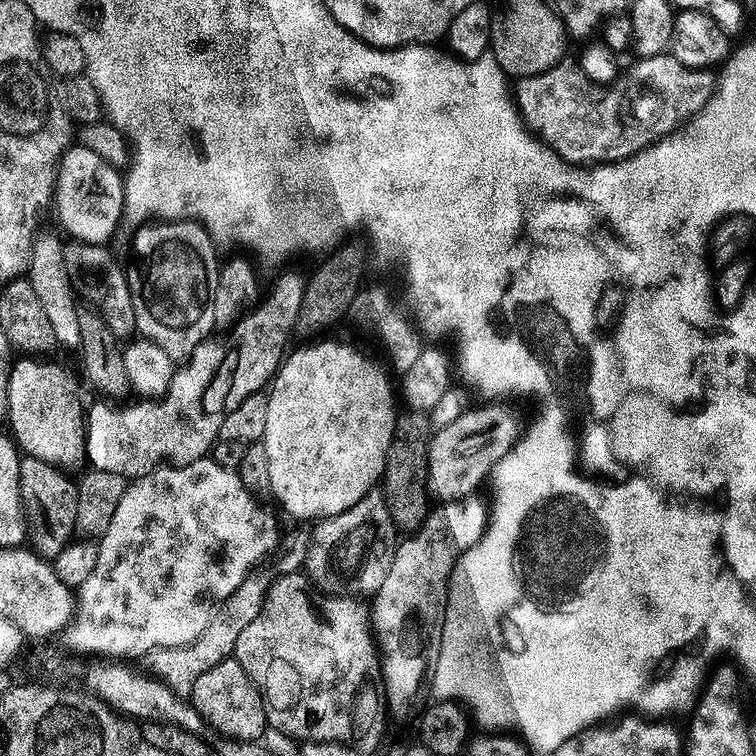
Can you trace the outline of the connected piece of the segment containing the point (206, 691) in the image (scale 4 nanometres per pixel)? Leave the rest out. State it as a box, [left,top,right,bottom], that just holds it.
[190,658,269,741]

